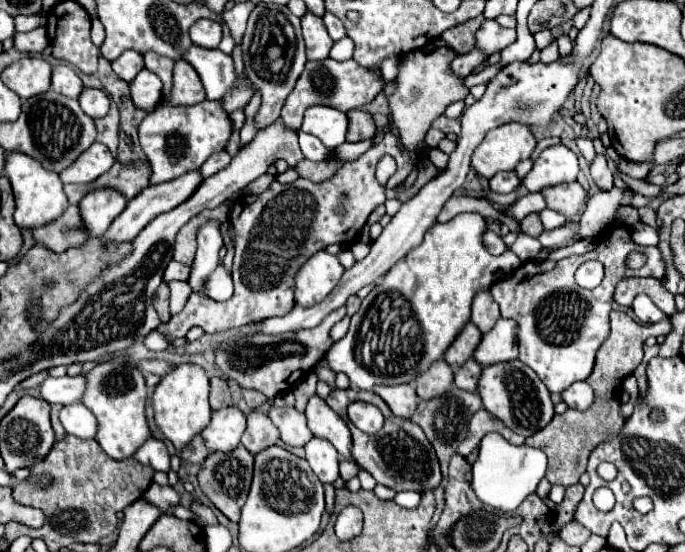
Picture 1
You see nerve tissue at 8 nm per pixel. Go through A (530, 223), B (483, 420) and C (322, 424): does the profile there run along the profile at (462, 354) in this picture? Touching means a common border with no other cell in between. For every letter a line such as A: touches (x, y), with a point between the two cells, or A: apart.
A: apart
B: apart
C: apart

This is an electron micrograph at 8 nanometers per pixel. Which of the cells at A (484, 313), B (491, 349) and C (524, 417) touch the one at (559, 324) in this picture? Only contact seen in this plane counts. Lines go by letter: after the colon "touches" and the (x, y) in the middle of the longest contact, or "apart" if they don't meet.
A: touches (495, 301)
B: touches (517, 332)
C: touches (535, 374)

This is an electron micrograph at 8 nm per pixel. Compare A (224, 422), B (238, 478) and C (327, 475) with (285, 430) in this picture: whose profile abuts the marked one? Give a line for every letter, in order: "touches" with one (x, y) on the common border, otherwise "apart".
A: apart
B: apart
C: touches (308, 440)

